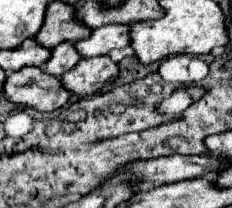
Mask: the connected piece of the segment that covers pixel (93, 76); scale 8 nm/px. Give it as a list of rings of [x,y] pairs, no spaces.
[[[89,57],[81,59],[71,71],[67,71],[61,77],[61,85],[79,97],[95,95],[101,87],[93,87],[95,83],[107,83],[115,81],[119,75],[117,63],[113,63],[109,57]]]

